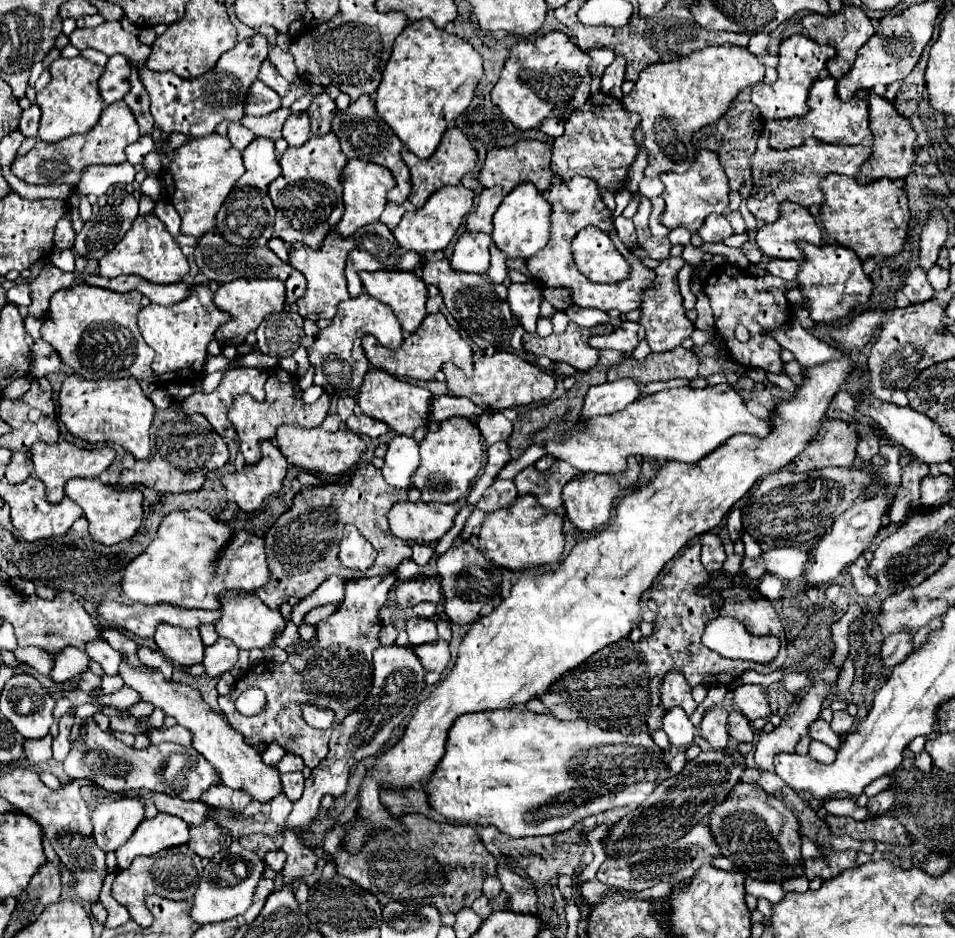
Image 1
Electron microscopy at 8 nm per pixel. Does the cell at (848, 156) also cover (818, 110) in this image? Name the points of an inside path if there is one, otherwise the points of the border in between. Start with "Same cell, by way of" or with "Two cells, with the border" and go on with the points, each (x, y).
Two cells, with the border (780, 151), (798, 147), (804, 141), (804, 138), (811, 137), (839, 145), (866, 145), (867, 147), (872, 147)

